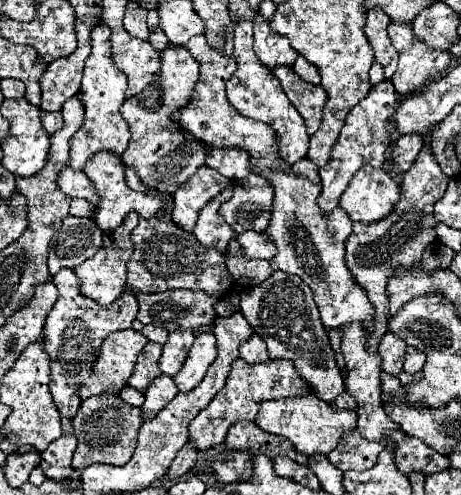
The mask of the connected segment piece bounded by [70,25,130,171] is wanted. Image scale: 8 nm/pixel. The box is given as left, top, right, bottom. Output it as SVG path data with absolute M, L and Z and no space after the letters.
M98 25L92 31L92 53L84 67L82 85L88 85L84 95L80 95L84 101L86 115L84 115L82 127L74 133L74 137L70 141L70 167L80 169L80 171L100 151L122 157L122 153L128 147L128 139L130 139L128 125L120 115L120 107L126 99L128 83L126 83L126 75L122 75L122 71L118 71L118 67L114 67L114 61L110 55L110 27L106 27L106 25Z

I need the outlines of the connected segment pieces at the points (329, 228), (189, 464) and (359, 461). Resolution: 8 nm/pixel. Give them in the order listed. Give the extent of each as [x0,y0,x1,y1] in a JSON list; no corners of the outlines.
[[174,35,374,329],[168,443,198,479],[328,431,386,471]]

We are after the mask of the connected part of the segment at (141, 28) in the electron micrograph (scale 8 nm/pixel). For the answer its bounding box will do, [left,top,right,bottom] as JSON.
[124,1,150,39]

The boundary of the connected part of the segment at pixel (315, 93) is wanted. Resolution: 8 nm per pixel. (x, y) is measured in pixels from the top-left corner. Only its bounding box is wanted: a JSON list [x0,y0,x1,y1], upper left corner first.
[274,67,326,135]

